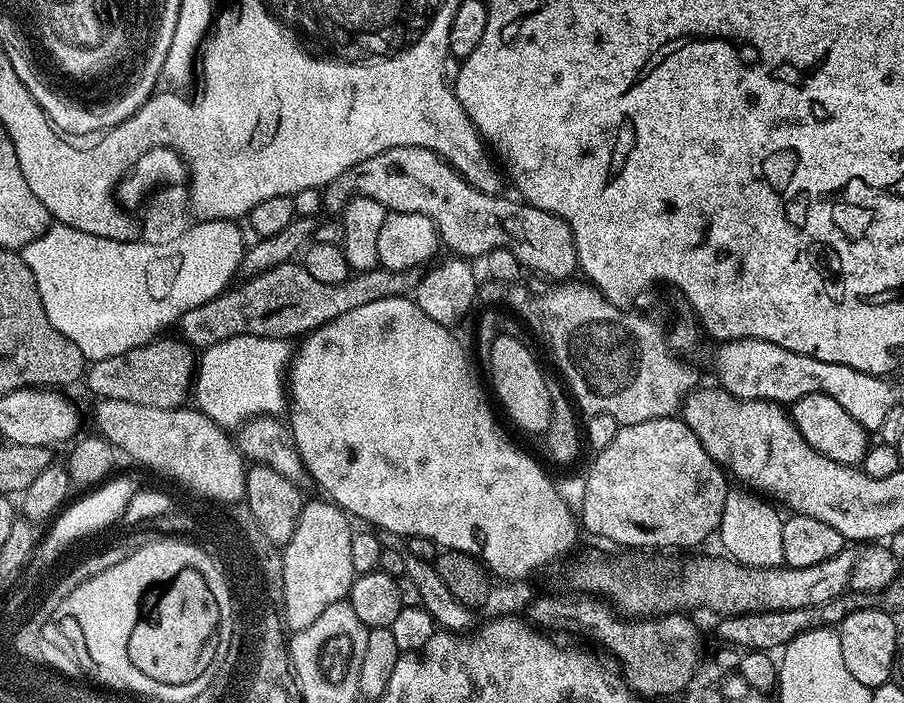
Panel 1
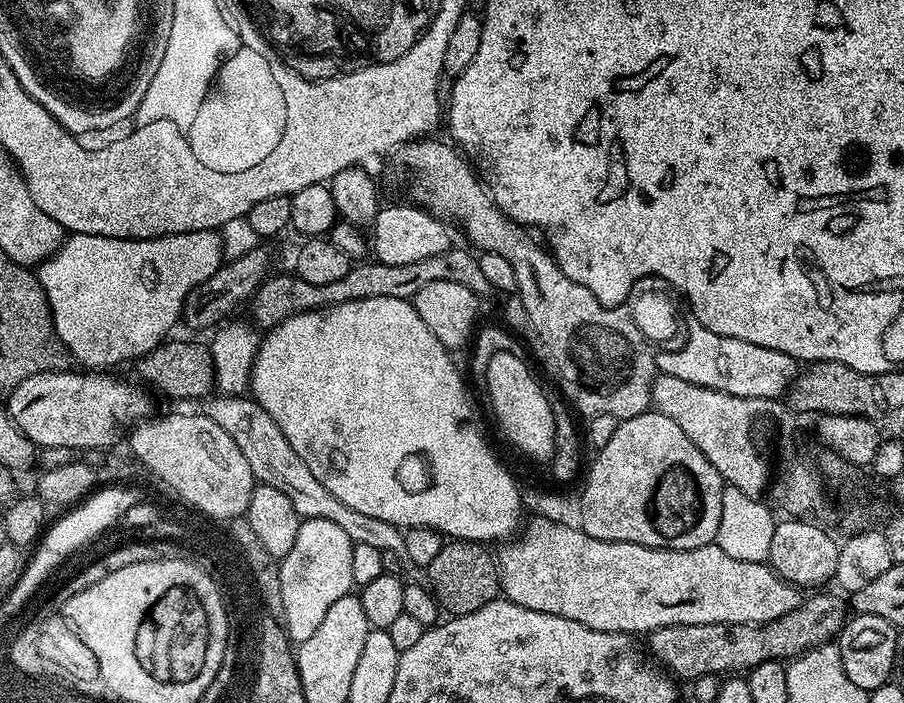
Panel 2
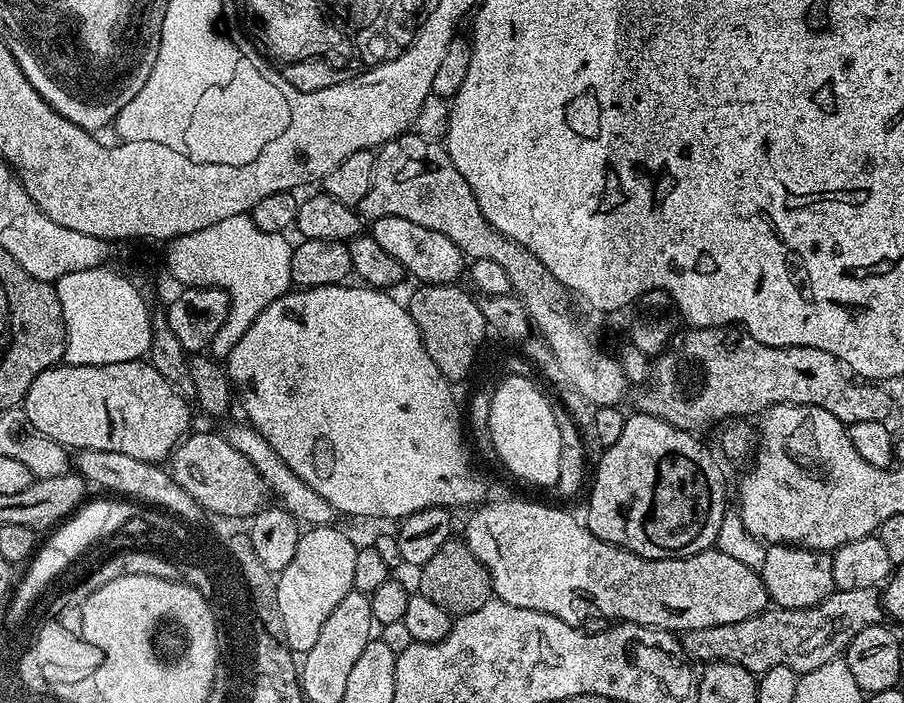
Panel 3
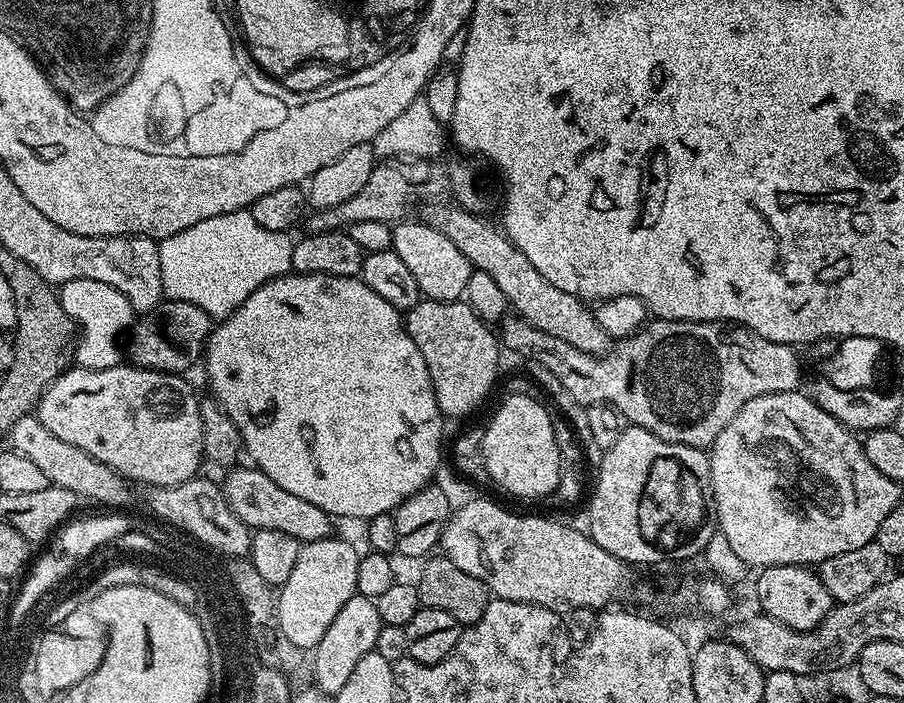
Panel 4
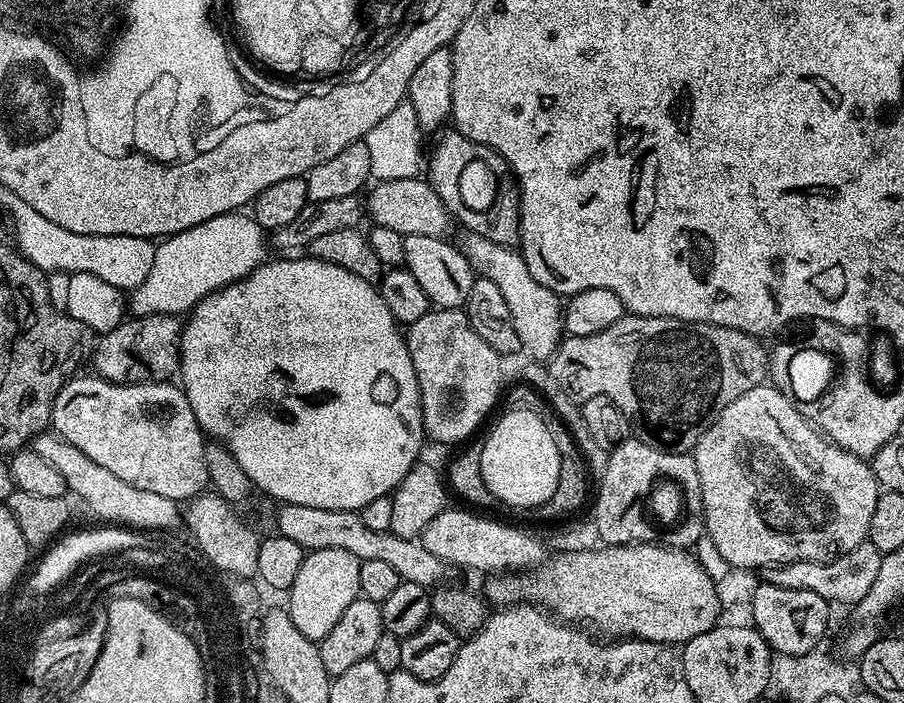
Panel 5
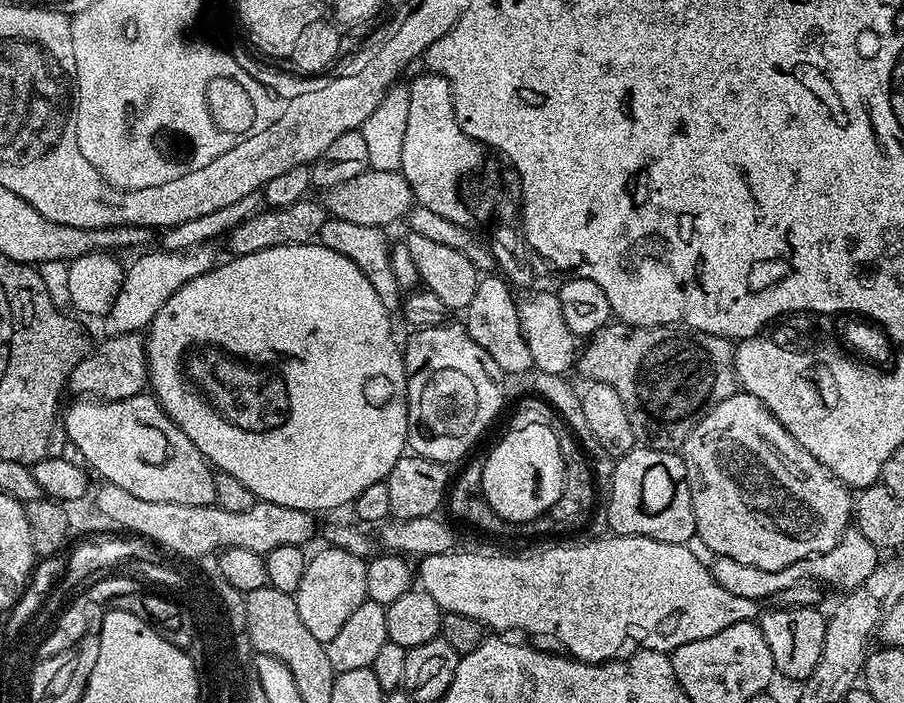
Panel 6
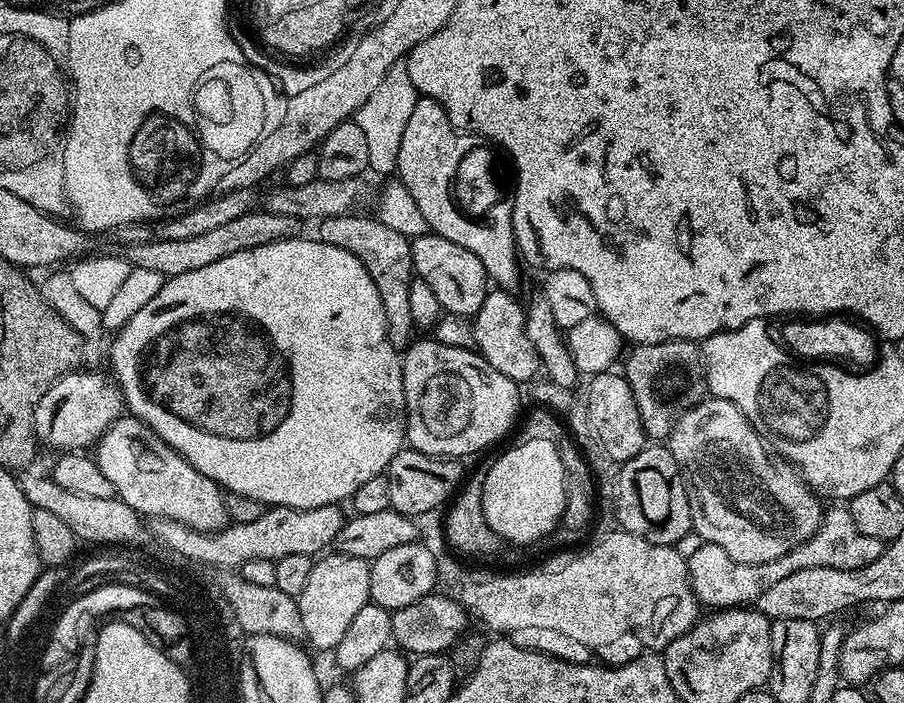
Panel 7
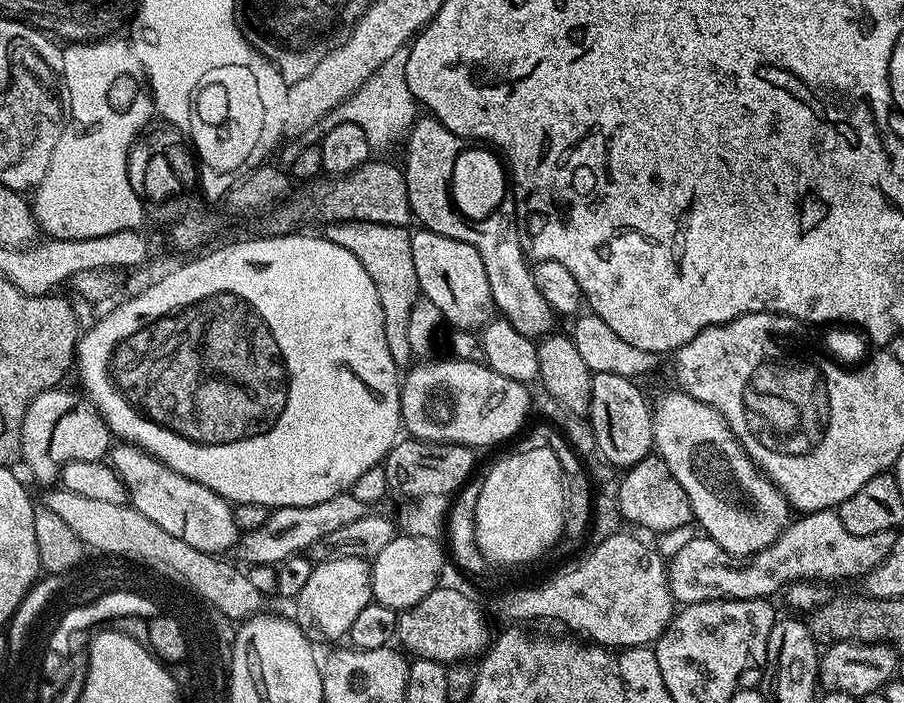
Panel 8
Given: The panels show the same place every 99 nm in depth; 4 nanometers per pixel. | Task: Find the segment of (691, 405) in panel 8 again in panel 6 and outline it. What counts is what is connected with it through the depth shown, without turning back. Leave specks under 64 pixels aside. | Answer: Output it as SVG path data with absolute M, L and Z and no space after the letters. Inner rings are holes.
M738 390L730 398L718 402L718 406L714 406L714 410L710 410L706 414L706 418L702 418L702 422L698 422L698 426L694 426L692 433L684 439L682 455L688 475L688 485L690 486L696 535L700 536L702 542L706 542L706 546L710 546L710 550L714 550L717 556L734 558L734 562L742 562L746 566L758 566L758 570L766 570L767 572L782 570L808 556L830 550L843 538L844 533L849 531L850 525L853 523L854 496L848 485L837 480L832 473L826 470L826 466L822 466L805 448L798 446L794 437L768 413L766 406L762 402L758 402L758 398L754 398L750 393L743 390Z

